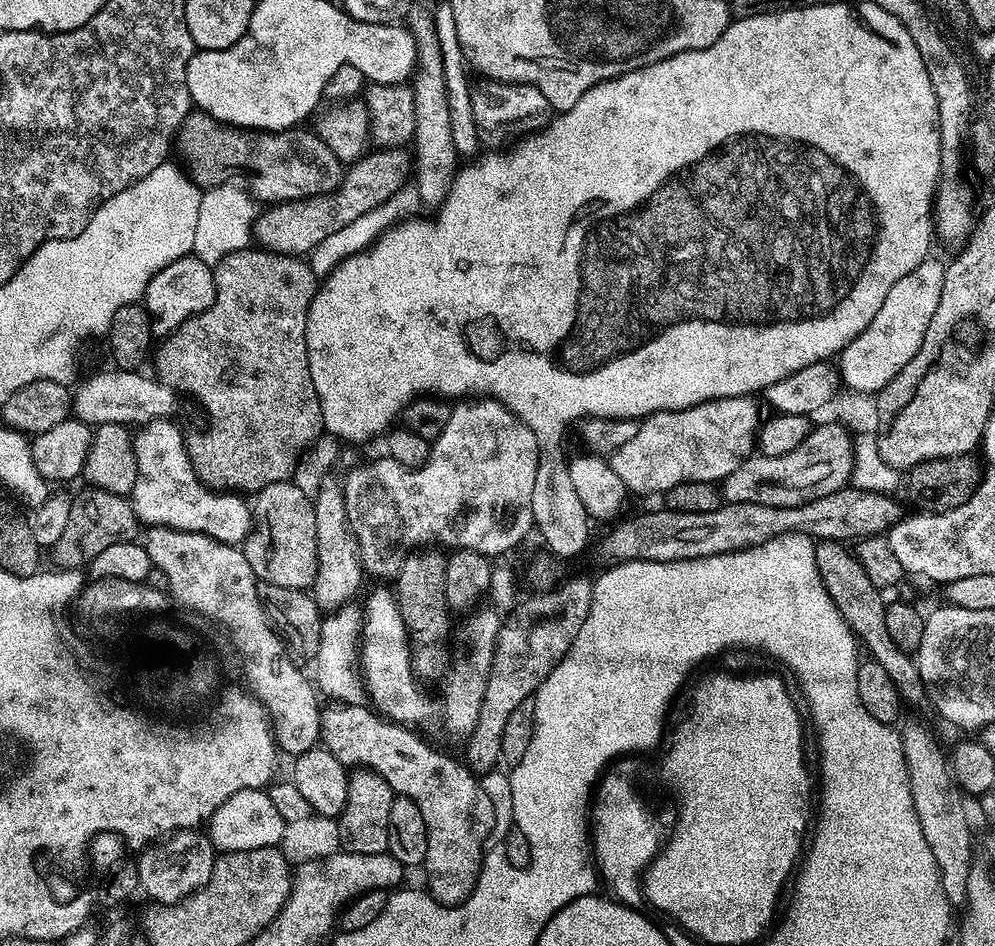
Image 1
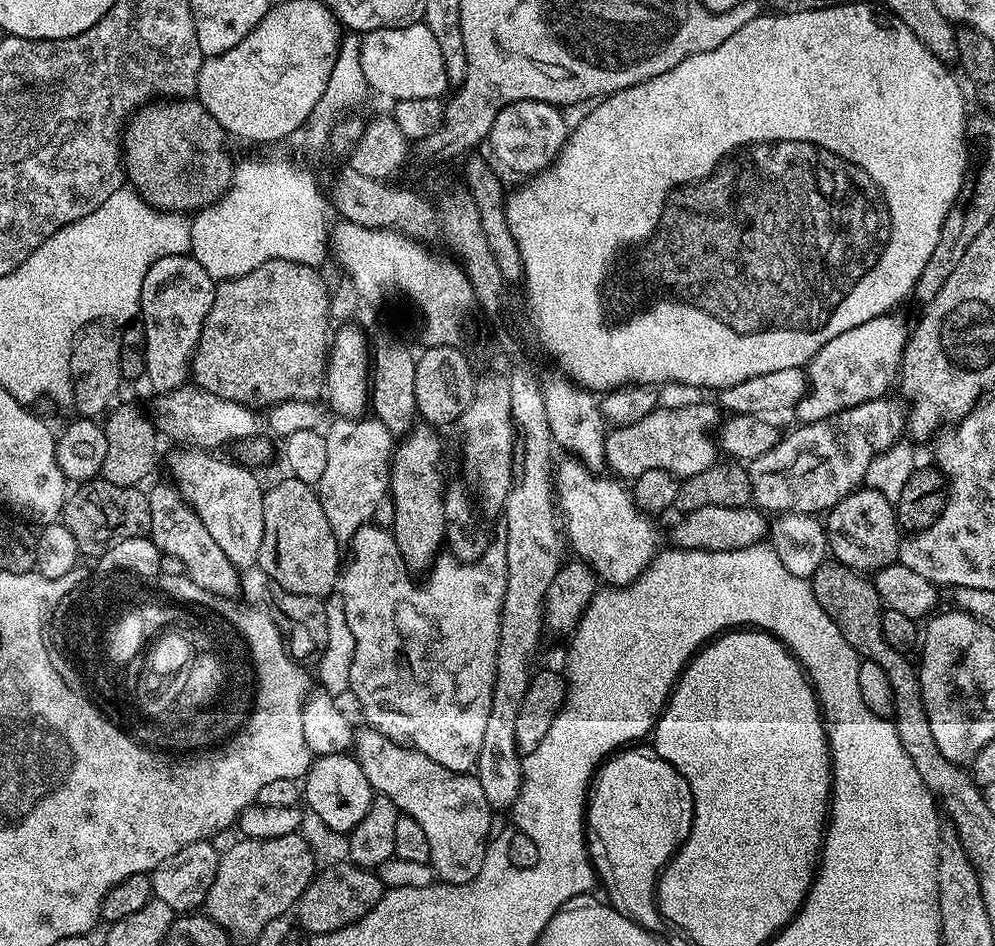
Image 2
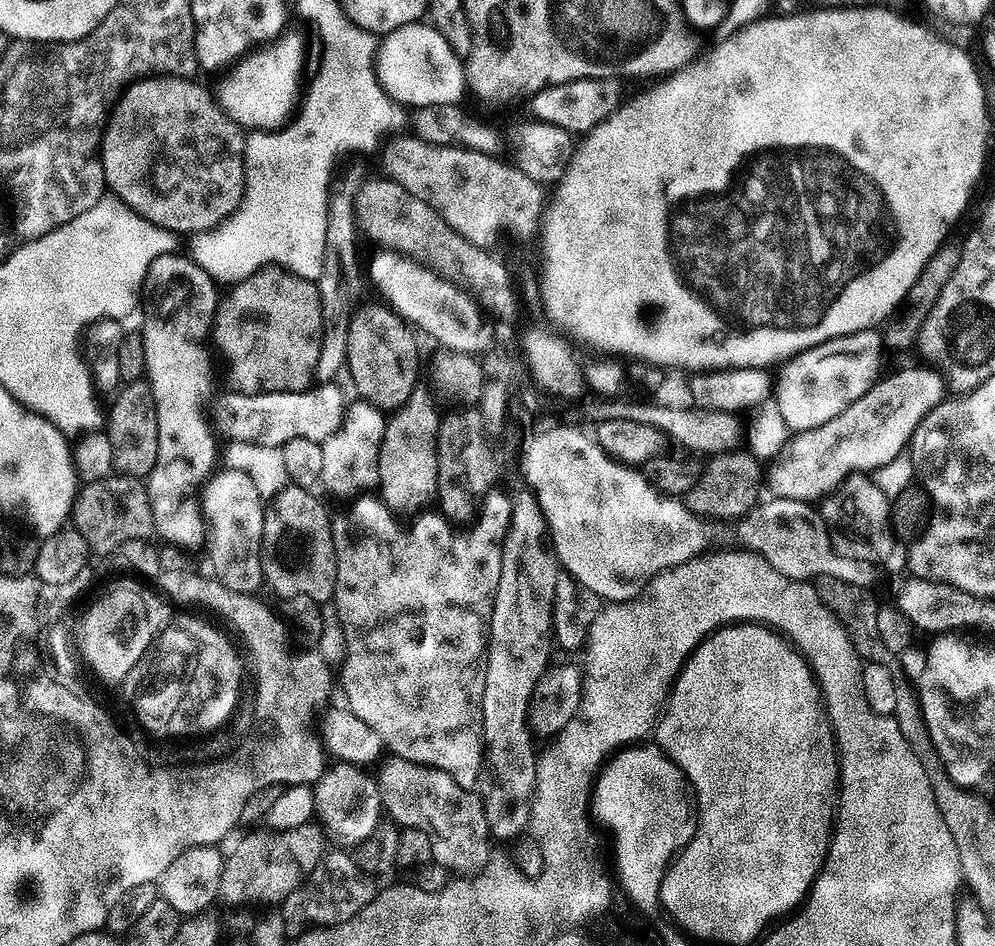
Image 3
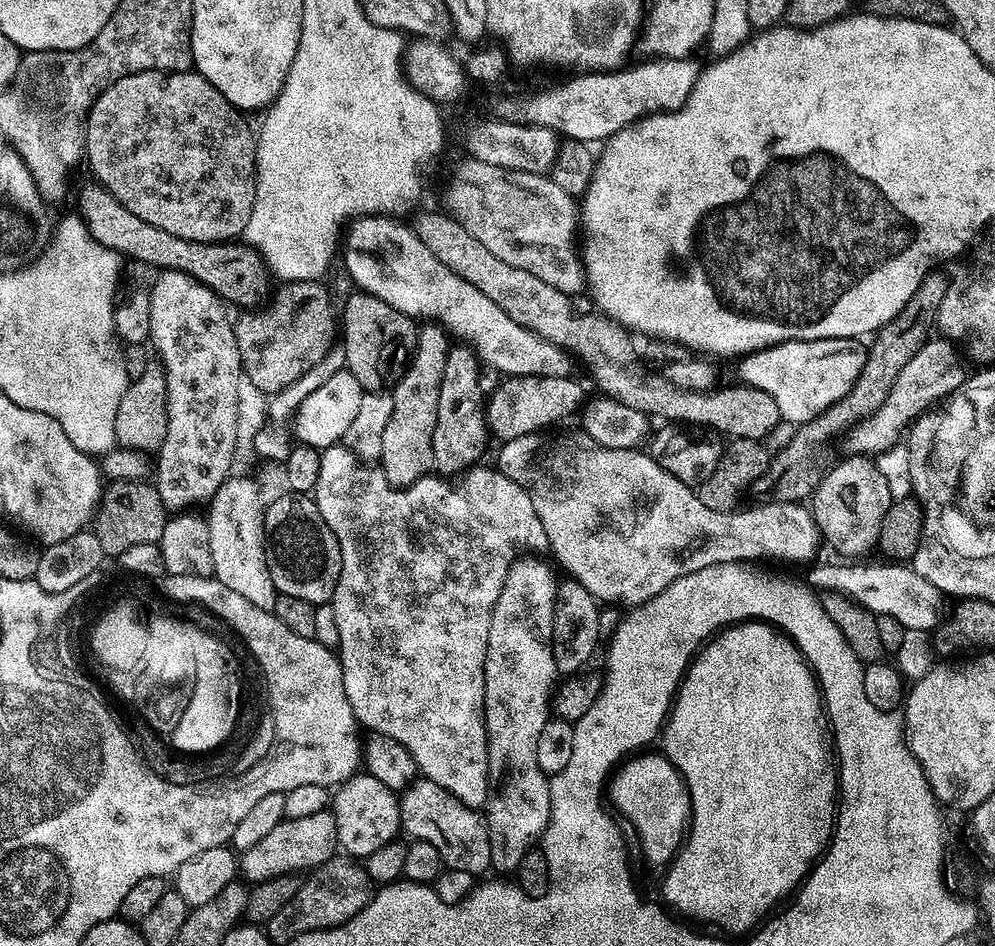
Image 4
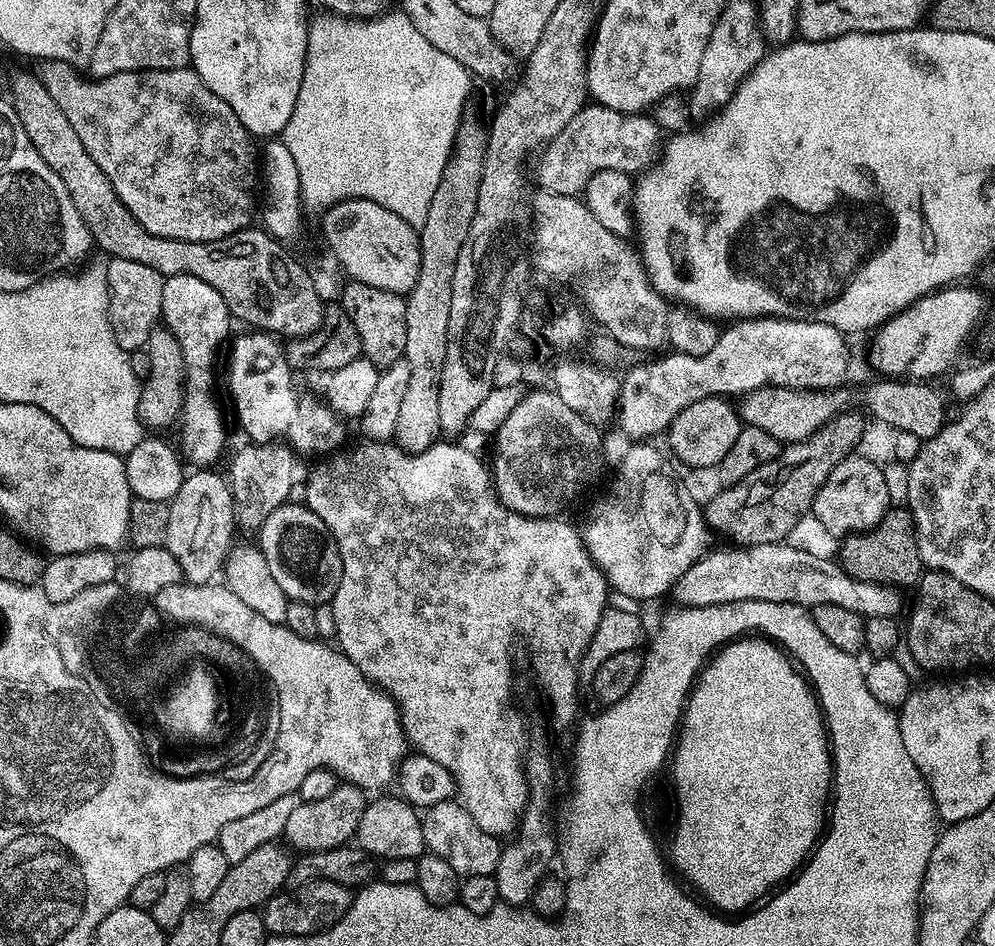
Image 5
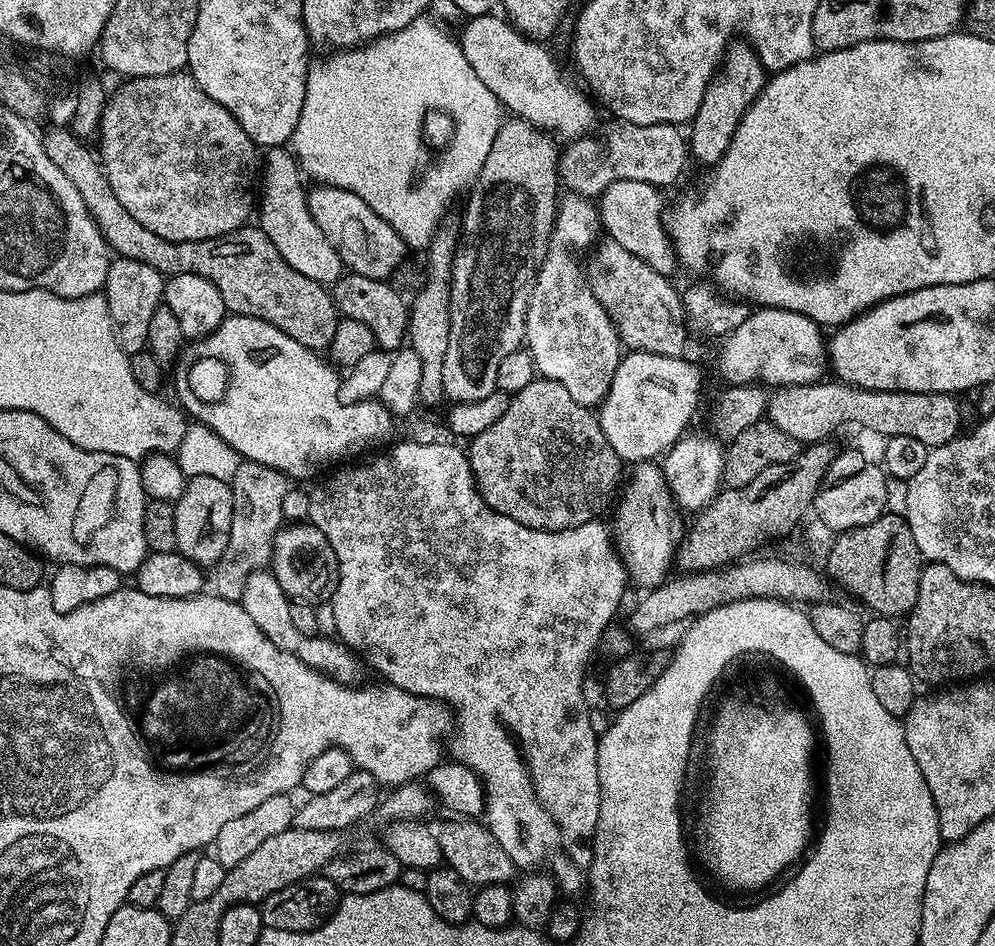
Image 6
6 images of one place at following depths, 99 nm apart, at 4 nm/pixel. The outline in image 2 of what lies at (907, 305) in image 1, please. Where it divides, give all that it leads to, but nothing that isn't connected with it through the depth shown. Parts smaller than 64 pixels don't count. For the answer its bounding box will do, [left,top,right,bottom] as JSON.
[794,314,910,424]

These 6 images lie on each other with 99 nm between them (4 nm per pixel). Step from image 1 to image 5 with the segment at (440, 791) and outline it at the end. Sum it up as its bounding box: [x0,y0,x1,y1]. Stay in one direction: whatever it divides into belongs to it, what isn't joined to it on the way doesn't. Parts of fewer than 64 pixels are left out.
[422,799,502,878]

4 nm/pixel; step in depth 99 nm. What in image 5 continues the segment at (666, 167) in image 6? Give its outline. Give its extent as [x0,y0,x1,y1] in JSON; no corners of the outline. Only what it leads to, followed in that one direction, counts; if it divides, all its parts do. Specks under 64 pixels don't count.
[536,102,662,196]

